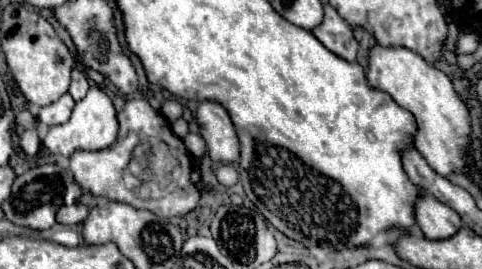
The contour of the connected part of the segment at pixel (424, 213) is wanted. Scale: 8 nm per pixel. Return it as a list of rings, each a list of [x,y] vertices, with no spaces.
[[[423,194],[417,200],[415,216],[417,226],[429,240],[447,240],[465,226],[455,210],[447,208],[443,202],[435,200],[429,194]]]

